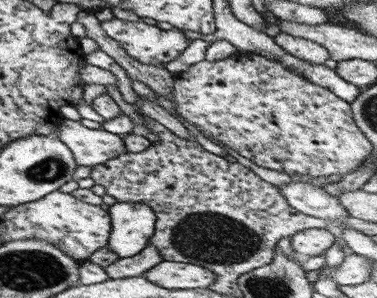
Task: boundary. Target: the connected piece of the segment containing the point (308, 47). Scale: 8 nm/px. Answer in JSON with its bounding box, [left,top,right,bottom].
[272,32,329,64]

